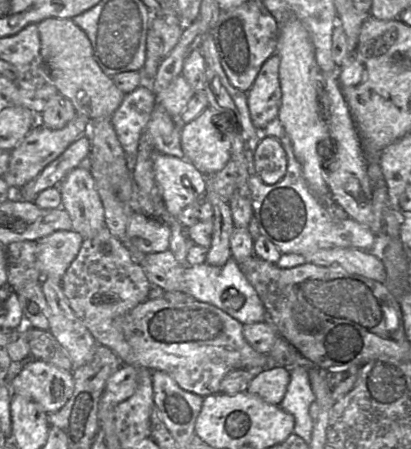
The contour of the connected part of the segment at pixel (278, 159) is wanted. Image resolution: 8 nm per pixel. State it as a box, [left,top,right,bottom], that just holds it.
[254,139,286,185]

